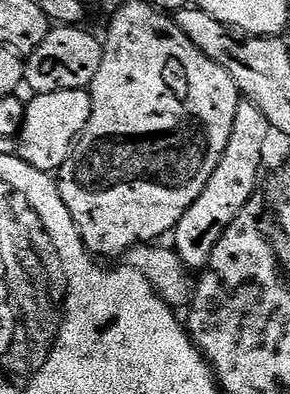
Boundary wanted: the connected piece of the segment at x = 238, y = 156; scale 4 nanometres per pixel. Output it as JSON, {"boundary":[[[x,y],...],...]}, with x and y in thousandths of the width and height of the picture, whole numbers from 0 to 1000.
{"boundary":[[[848,254],[828,256],[817,294],[803,294],[790,365],[776,365],[776,386],[748,426],[734,426],[721,467],[693,477],[693,497],[652,518],[638,548],[624,548],[597,586],[603,647],[645,673],[648,685],[697,690],[714,683],[721,650],[734,650],[734,629],[748,629],[748,609],[762,609],[776,579],[790,579],[841,523],[883,500],[879,480],[893,472],[893,439],[907,431],[907,398],[921,391],[921,358],[934,345],[941,327],[900,277]]]}

